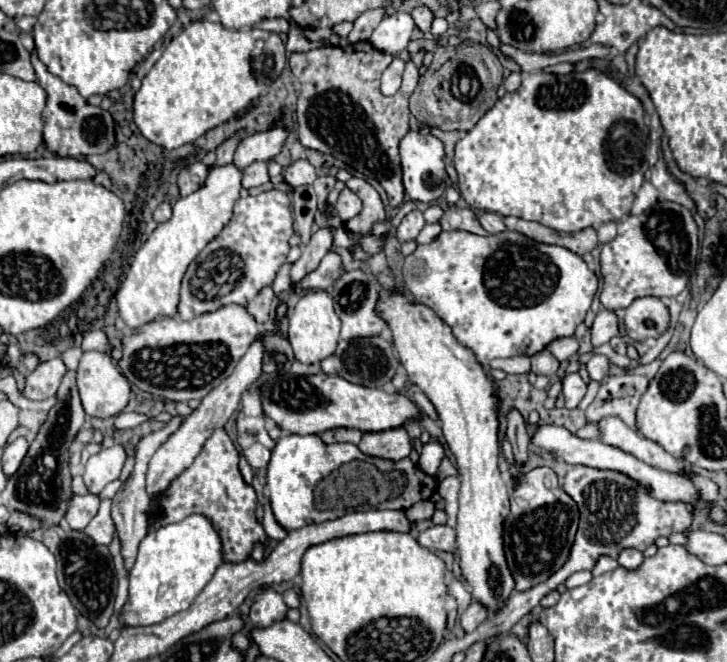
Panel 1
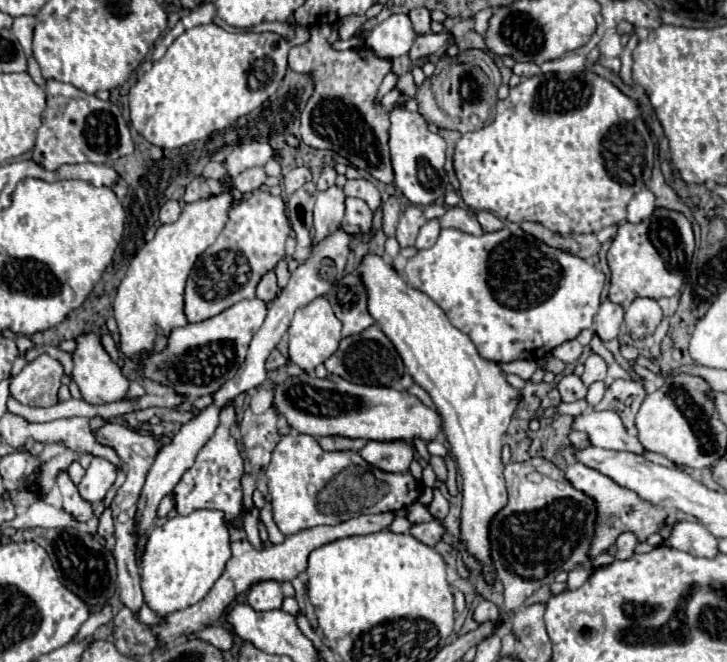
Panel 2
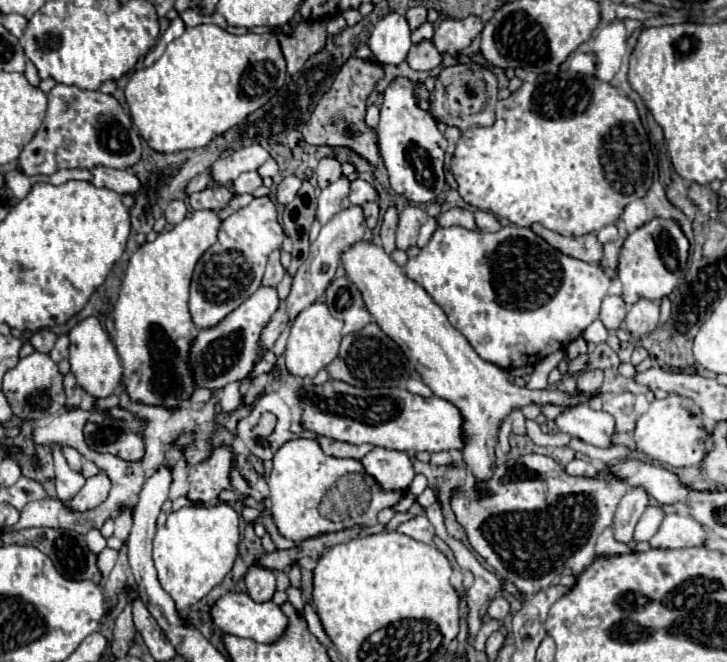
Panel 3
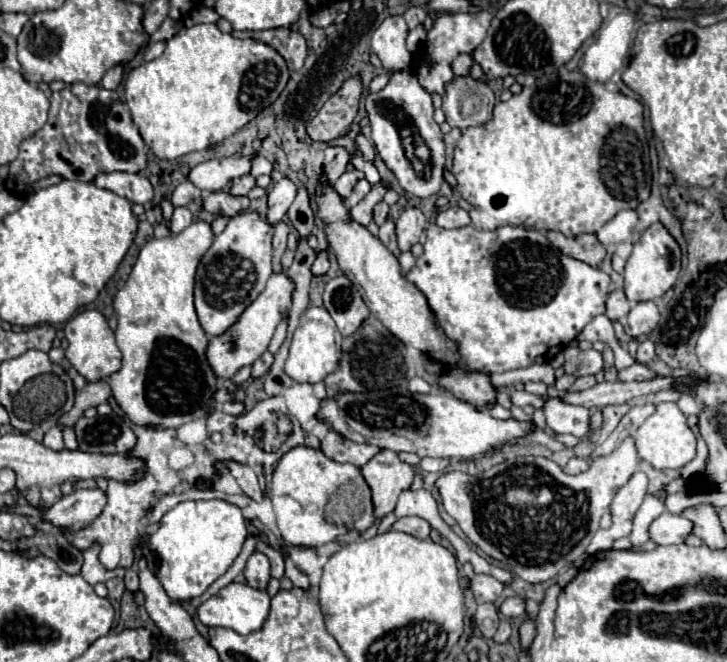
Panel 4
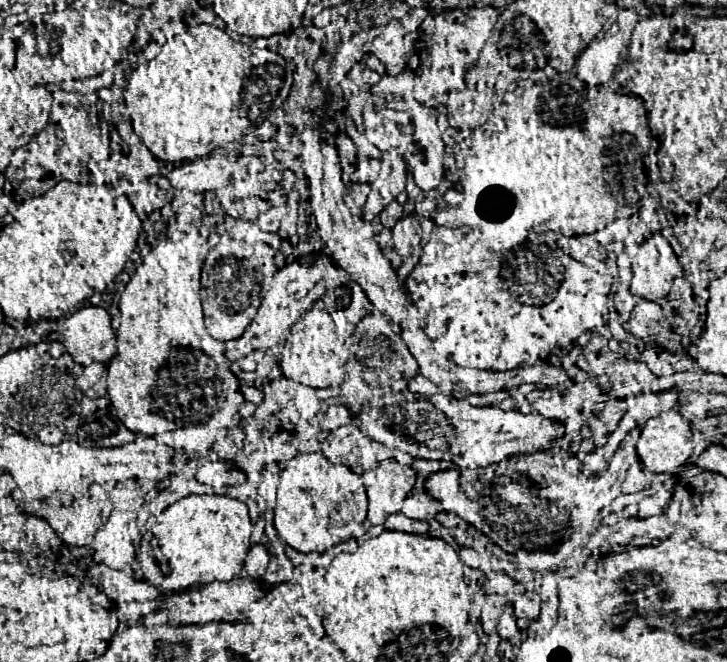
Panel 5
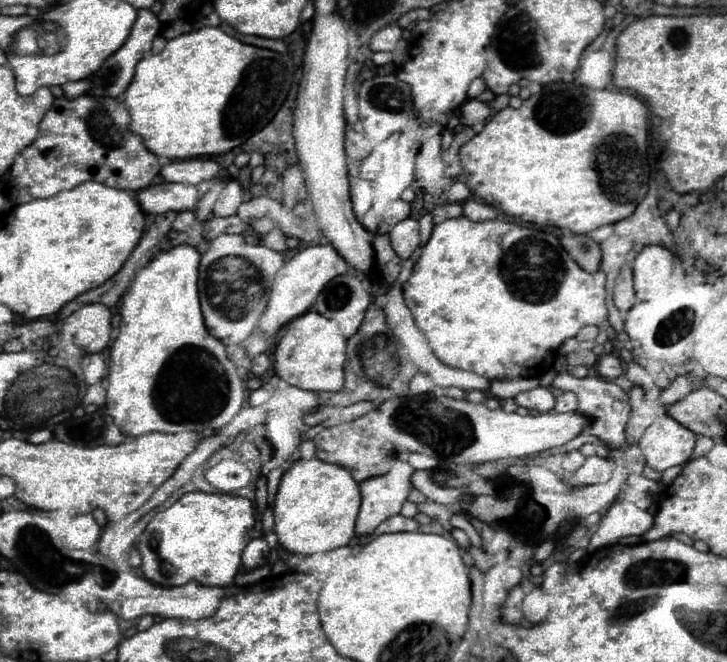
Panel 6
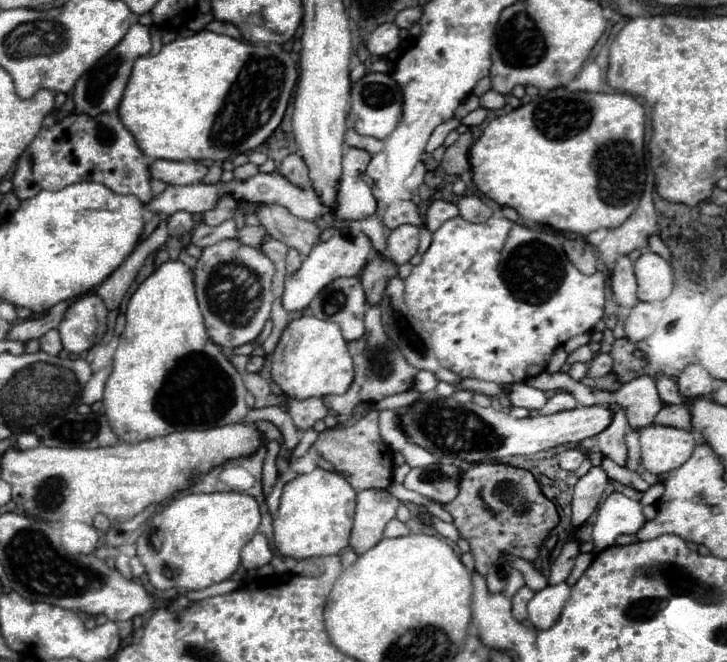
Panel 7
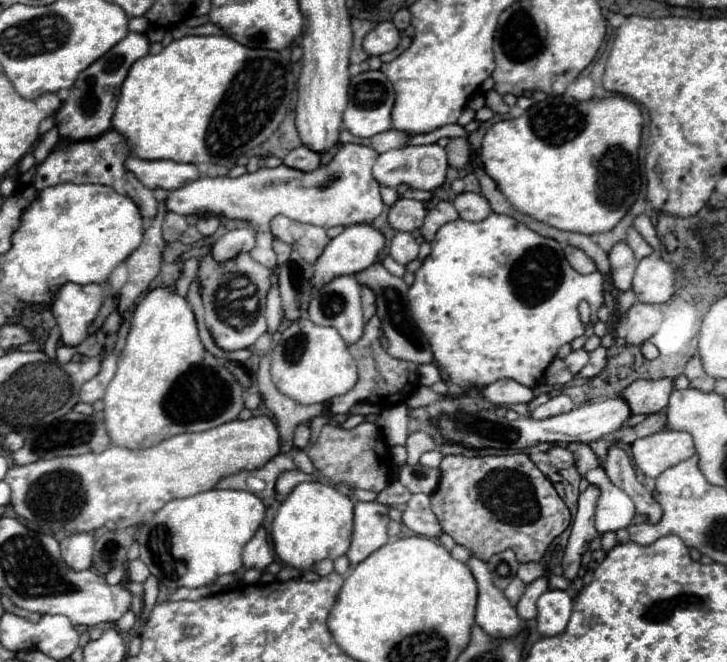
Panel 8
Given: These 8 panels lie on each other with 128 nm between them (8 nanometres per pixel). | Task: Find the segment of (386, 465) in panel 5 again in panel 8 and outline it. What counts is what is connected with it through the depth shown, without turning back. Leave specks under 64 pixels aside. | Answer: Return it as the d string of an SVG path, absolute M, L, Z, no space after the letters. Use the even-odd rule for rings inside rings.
M356 502L354 506L354 538L346 552L350 560L350 568L356 562L368 558L368 554L376 552L384 542L388 542L386 524L388 524L388 506L378 502Z

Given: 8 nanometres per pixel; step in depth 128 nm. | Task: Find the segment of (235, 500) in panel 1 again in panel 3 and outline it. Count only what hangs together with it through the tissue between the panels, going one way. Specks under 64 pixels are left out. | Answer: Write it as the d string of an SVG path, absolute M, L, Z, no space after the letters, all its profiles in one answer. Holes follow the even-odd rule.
M230 382L224 390L222 390L222 400L220 406L224 412L234 410L240 404L240 382ZM222 446L222 448L214 448L214 454L208 462L202 462L202 464L196 464L196 466L190 466L190 490L188 490L188 498L198 502L202 500L202 506L214 506L214 504L220 504L218 500L218 494L220 490L226 490L230 488L230 466L232 466L232 450Z

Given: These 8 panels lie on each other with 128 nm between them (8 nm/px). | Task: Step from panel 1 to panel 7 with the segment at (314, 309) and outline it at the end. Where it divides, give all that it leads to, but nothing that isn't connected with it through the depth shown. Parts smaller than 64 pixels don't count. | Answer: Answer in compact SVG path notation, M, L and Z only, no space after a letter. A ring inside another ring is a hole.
M314 316L292 320L282 332L276 350L272 352L270 374L288 398L306 400L314 396L344 394L354 380L354 364L346 340L340 334L340 326Z

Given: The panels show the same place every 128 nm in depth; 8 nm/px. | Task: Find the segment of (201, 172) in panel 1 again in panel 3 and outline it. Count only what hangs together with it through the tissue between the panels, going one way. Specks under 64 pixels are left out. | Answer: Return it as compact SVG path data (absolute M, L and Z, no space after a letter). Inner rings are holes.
M210 186L202 192L196 192L190 196L190 206L194 210L212 210L218 212L228 206L228 202L234 198L234 192L226 186Z

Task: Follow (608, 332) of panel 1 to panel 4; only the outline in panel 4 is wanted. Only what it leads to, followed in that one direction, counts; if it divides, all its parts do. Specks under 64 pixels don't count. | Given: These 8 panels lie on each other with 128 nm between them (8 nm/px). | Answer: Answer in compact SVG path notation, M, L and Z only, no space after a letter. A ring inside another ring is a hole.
M614 290L612 294L608 294L606 316L610 320L622 320L622 318L626 318L628 310L630 310L630 302L628 302L624 290Z

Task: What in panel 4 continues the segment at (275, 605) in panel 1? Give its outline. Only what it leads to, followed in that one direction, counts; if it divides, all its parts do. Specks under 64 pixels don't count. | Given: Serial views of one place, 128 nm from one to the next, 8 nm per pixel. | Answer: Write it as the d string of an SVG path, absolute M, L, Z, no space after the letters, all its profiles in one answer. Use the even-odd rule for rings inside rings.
M252 552L252 556L246 562L244 576L246 576L246 582L252 588L264 590L266 584L268 584L268 580L270 580L270 564L268 564L268 558L262 552Z

